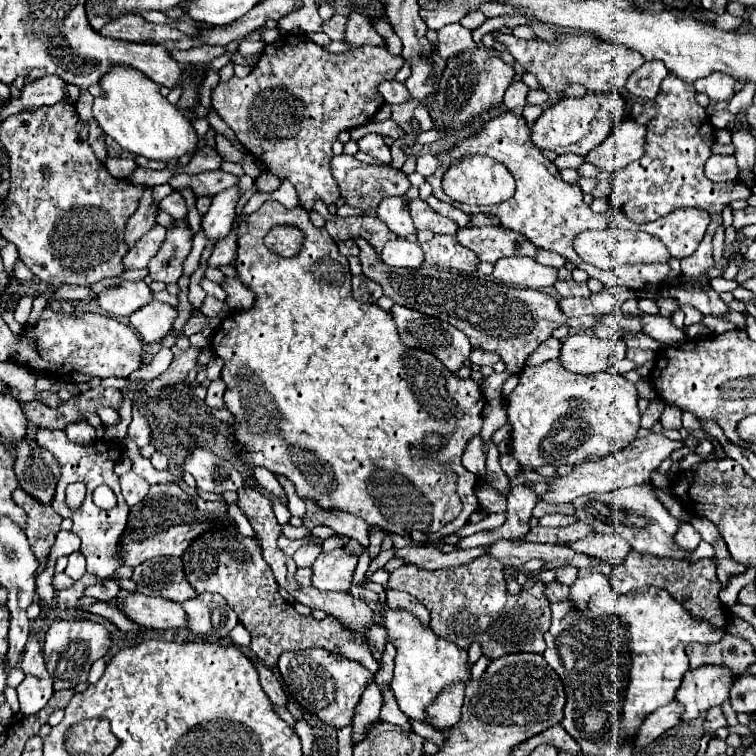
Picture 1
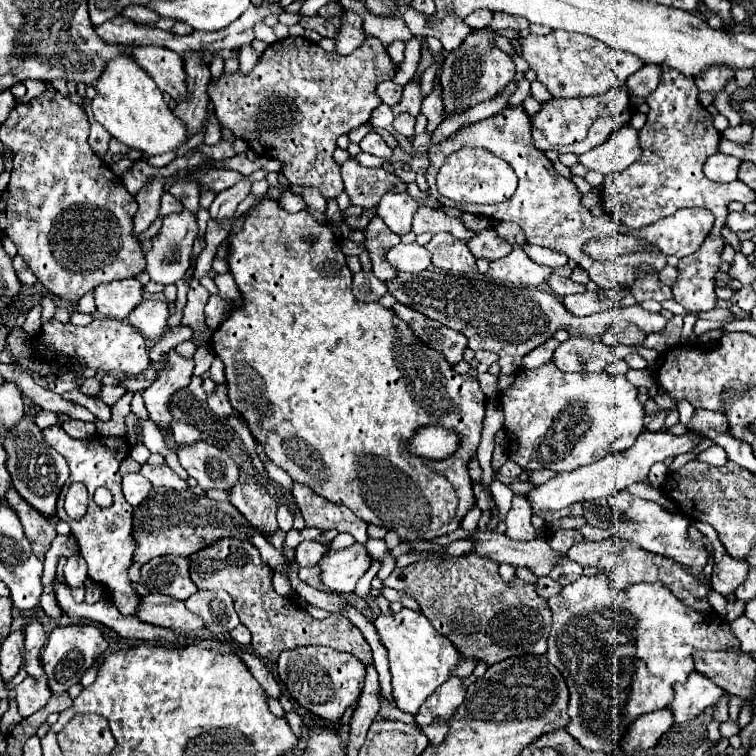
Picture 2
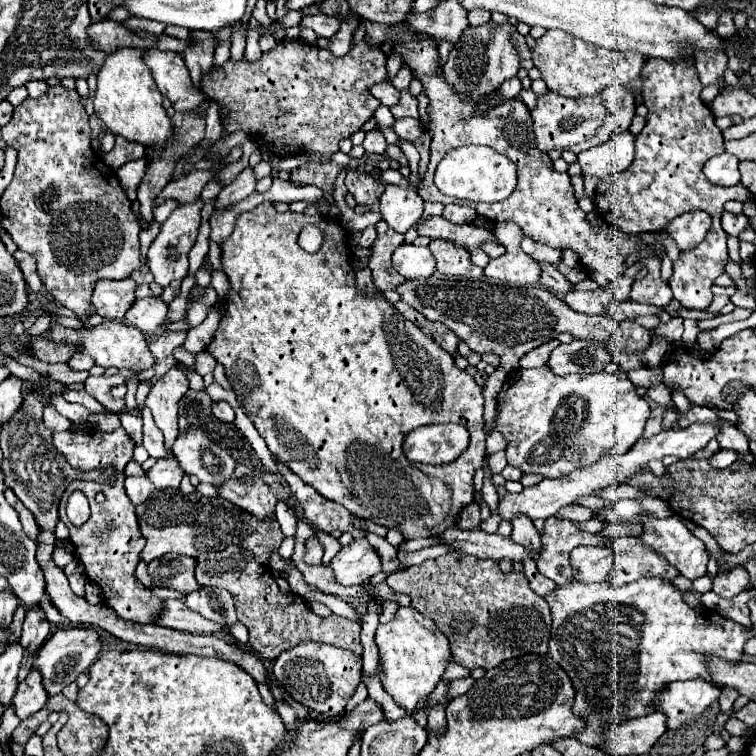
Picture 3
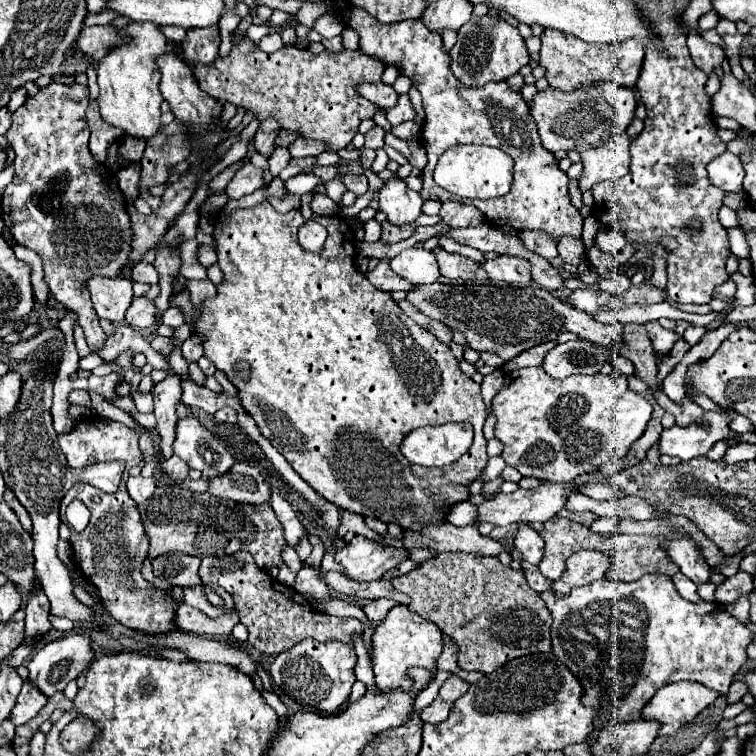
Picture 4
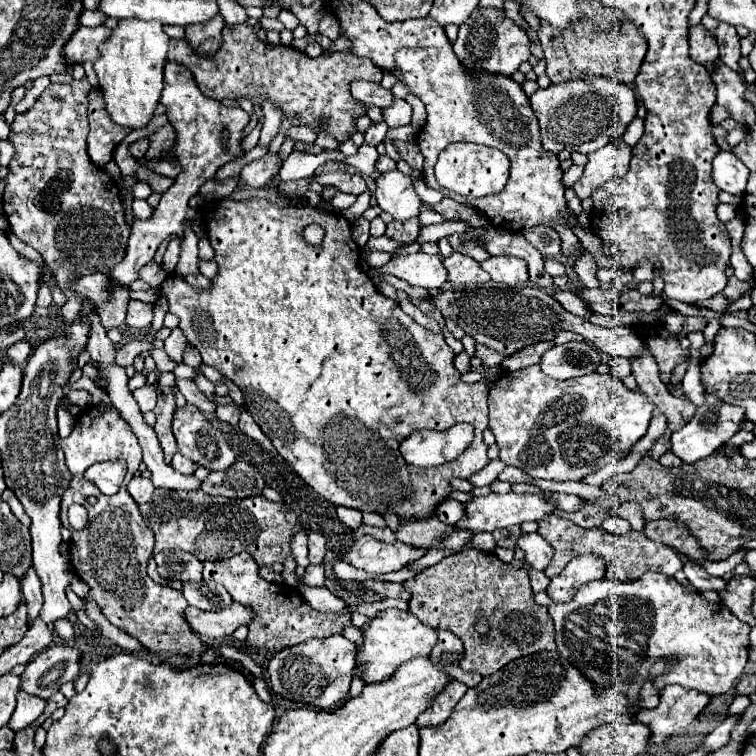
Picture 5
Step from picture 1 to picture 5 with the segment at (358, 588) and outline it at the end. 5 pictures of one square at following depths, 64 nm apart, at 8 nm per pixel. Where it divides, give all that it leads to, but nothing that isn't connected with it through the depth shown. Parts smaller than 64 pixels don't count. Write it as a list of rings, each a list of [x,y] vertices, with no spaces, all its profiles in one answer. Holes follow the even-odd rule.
[[[398,608],[384,610],[376,620],[362,626],[362,632],[364,632],[364,644],[358,658],[368,666],[364,674],[364,682],[368,684],[380,684],[392,678],[402,664],[406,664],[416,656],[430,656],[432,648],[438,642],[436,628],[428,628],[412,612],[404,612]]]

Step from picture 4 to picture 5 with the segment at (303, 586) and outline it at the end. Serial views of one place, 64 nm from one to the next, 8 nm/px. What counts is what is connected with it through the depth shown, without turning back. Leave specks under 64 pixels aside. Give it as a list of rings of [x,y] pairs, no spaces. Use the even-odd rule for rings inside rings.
[[[310,564],[300,582],[306,586],[324,586],[324,566],[322,564],[320,566]]]

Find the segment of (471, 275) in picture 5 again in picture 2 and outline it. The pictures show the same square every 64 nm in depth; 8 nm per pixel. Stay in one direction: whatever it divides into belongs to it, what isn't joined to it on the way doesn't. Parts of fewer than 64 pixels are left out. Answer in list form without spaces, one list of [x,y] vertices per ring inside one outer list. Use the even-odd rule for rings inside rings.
[[[434,234],[432,240],[424,246],[432,254],[432,264],[436,268],[448,270],[448,272],[462,272],[468,274],[474,270],[474,254],[468,250],[462,240],[450,236],[450,234]]]

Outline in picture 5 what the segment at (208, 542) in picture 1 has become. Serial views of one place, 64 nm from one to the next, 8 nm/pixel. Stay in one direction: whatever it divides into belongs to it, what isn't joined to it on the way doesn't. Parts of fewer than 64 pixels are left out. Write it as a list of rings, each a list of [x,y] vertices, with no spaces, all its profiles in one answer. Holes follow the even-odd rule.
[[[248,552],[236,554],[226,560],[216,560],[204,562],[204,580],[214,580],[222,584],[234,602],[244,604],[252,608],[256,618],[250,620],[248,624],[248,644],[254,648],[266,648],[266,650],[282,650],[296,646],[308,638],[328,638],[334,634],[342,634],[346,626],[352,626],[352,618],[348,614],[330,614],[330,612],[318,612],[306,604],[302,594],[296,588],[282,586],[276,582],[266,582],[258,574],[258,566],[254,564],[252,556]]]

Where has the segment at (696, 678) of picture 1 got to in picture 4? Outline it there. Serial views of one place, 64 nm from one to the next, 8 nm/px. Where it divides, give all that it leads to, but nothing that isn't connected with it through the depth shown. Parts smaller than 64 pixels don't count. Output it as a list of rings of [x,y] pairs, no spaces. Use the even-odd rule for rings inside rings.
[[[698,682],[666,684],[644,706],[644,718],[662,722],[660,736],[674,734],[686,722],[692,722],[706,706],[718,698],[718,692],[700,686]]]

